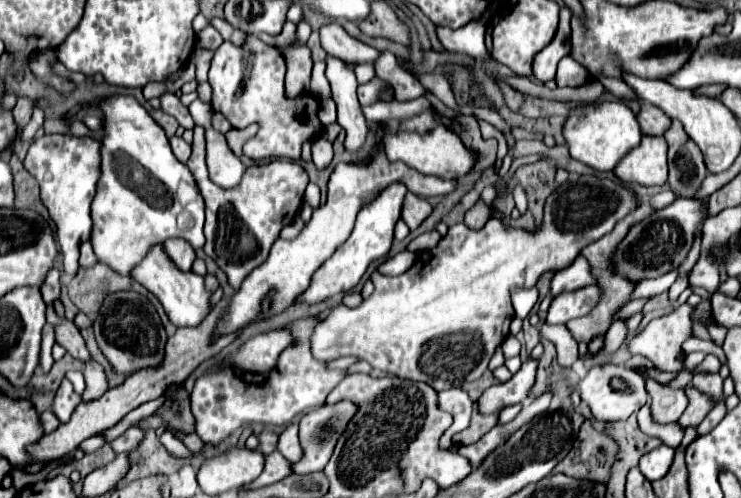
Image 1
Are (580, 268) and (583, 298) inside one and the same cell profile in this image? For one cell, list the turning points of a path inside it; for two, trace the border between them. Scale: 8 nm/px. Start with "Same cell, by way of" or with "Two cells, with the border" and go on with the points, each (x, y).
Two cells, with the border (554, 297), (561, 295), (563, 292), (566, 291), (577, 291), (582, 287), (587, 287), (595, 284)

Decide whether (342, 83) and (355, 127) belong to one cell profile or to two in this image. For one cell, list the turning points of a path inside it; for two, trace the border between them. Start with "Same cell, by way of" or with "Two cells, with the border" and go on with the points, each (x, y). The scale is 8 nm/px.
Same cell, by way of (350, 106)

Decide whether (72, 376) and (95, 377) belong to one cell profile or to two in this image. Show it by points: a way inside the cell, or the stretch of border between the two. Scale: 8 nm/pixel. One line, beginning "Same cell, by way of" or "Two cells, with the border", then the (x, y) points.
Two cells, with the border (81, 396), (84, 394), (84, 391), (86, 390), (85, 377), (83, 371)

